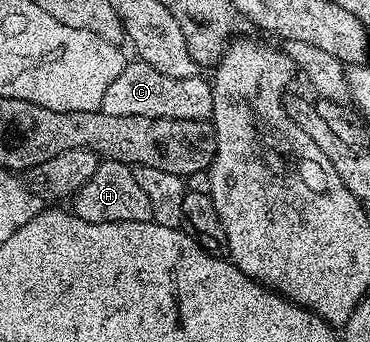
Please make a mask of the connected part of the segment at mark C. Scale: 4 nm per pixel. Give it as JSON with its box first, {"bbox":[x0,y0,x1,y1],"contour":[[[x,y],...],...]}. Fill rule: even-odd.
{"bbox":[100,61,214,121],"contour":[[[139,61],[129,62],[114,77],[110,89],[102,97],[100,110],[114,117],[166,117],[178,121],[211,120],[214,97],[212,84],[207,78],[200,79],[199,74],[190,77],[166,77],[166,73],[158,73],[158,69],[150,69],[150,65]]]}

